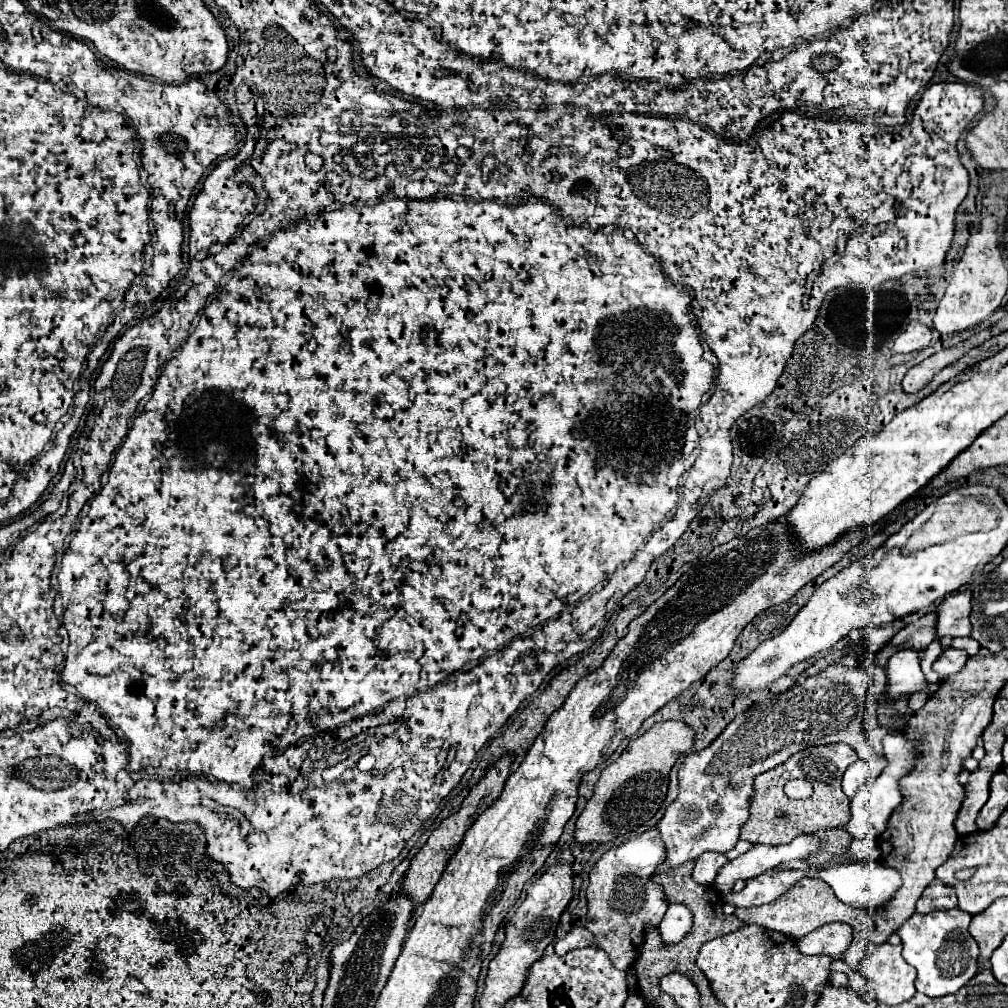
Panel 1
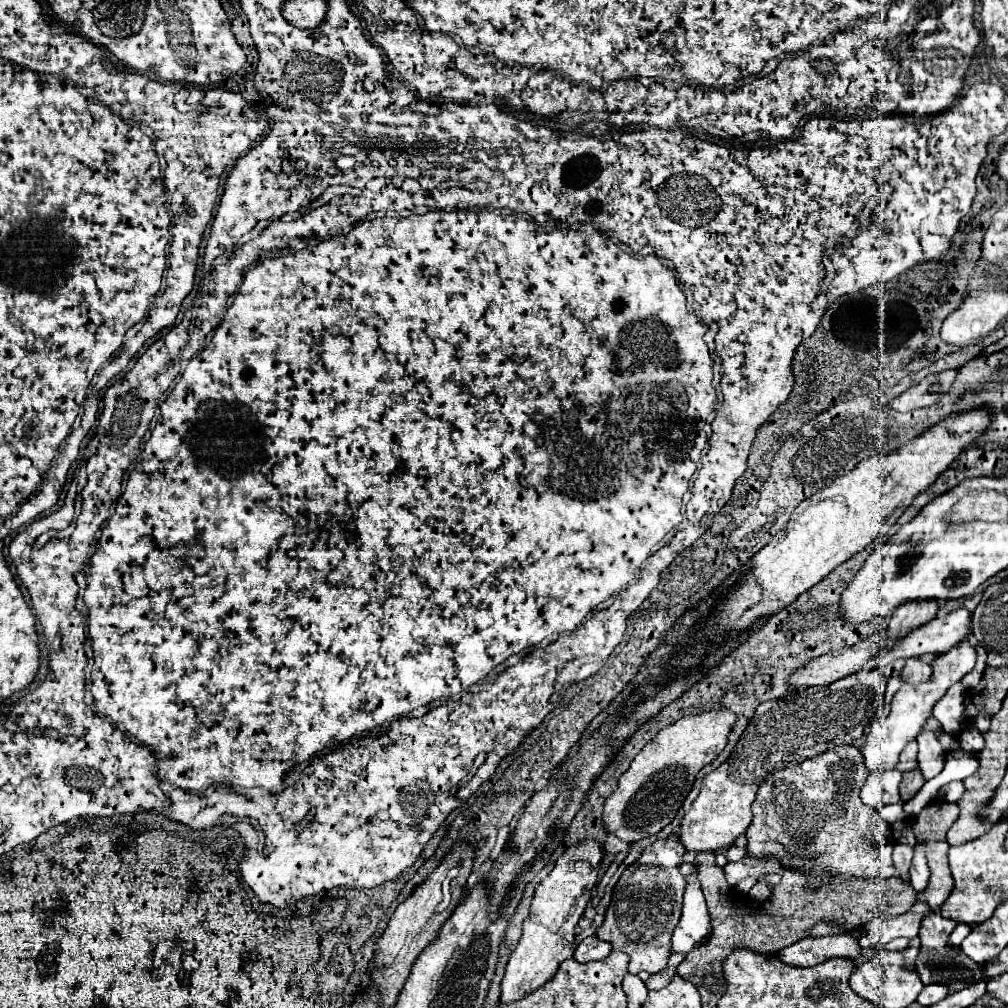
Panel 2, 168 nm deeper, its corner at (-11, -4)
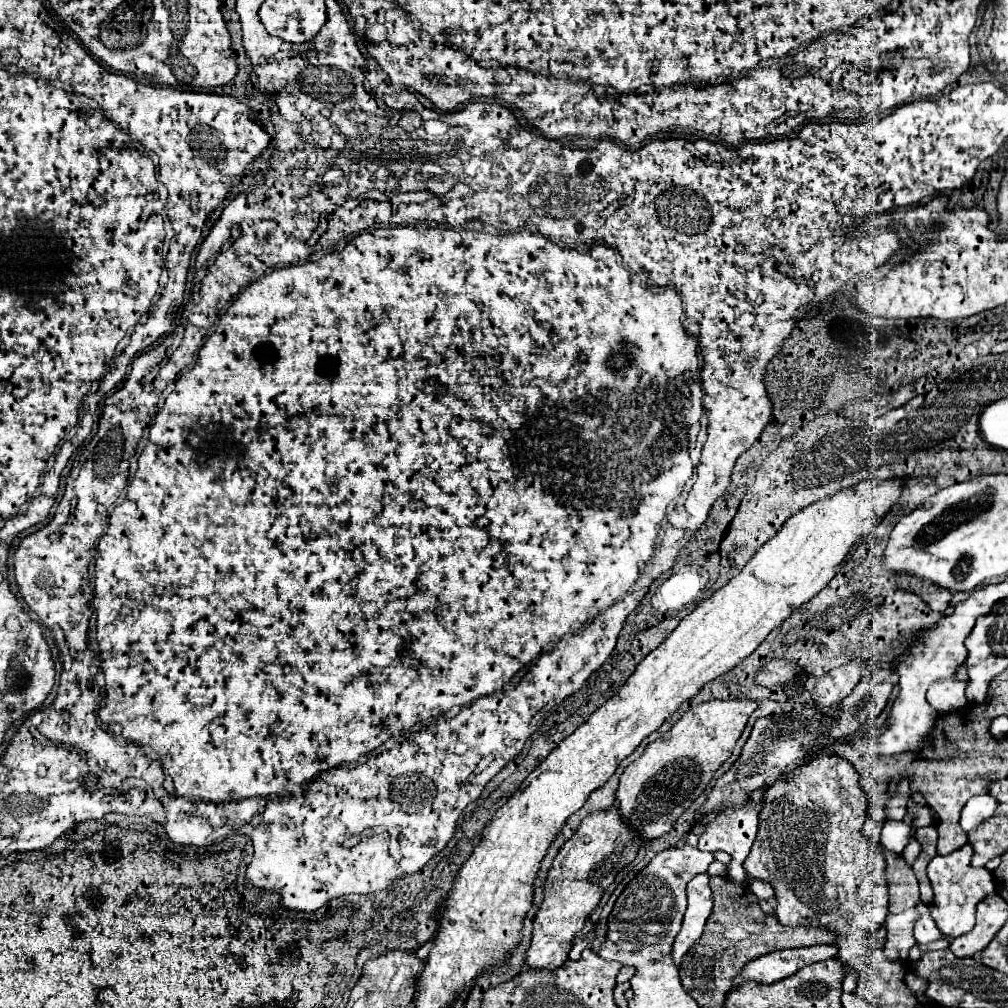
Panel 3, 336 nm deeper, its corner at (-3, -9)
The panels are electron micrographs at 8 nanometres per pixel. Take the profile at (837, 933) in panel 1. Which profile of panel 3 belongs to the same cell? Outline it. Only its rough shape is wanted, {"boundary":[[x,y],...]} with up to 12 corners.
{"boundary":[[837,946],[769,952],[733,980],[771,984],[837,956]]}

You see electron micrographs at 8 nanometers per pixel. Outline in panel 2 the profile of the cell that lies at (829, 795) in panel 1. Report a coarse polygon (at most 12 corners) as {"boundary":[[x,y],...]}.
{"boundary":[[851,745],[761,785],[747,855],[807,873],[895,877]]}

